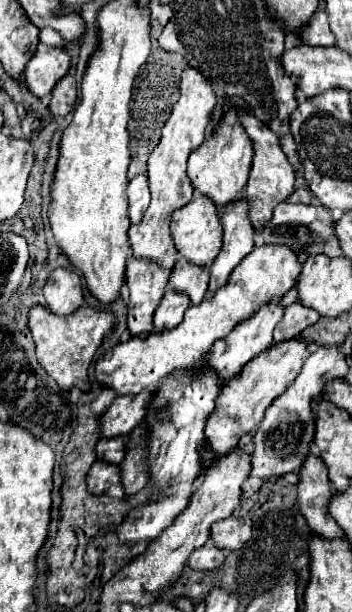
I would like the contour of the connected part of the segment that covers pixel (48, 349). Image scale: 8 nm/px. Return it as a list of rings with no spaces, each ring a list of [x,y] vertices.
[[[33,305],[29,307],[27,317],[29,317],[29,331],[37,345],[37,361],[45,369],[45,373],[51,379],[55,379],[55,383],[63,391],[69,391],[71,387],[89,391],[87,371],[97,347],[103,341],[103,335],[113,329],[113,321],[115,321],[113,315],[107,311],[99,313],[87,305],[79,307],[75,313],[69,315],[55,315],[43,305]]]

